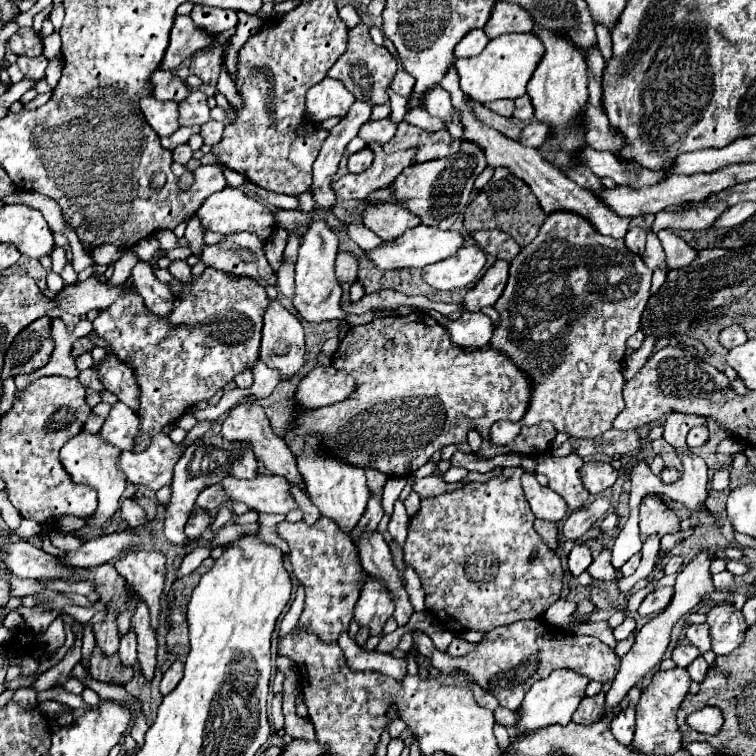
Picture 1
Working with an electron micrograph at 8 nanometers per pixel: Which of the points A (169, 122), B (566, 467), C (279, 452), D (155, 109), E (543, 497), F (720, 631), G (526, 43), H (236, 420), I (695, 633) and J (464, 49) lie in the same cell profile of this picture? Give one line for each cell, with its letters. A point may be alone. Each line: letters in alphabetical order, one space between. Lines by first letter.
A D
B
C H
E
F
G
I
J

